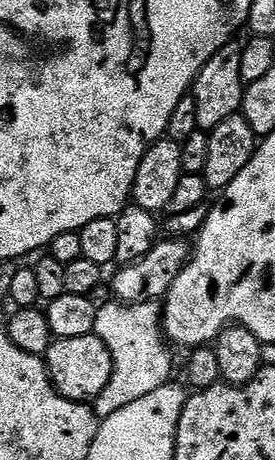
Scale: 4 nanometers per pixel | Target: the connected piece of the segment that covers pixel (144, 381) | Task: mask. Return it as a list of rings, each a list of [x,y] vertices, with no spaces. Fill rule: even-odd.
[[[109,302],[97,309],[93,335],[98,336],[108,346],[112,362],[108,386],[98,396],[97,407],[106,408],[106,416],[116,413],[124,406],[147,397],[152,391],[171,383],[174,372],[172,351],[162,327],[163,305],[158,302],[143,304],[120,304]]]

